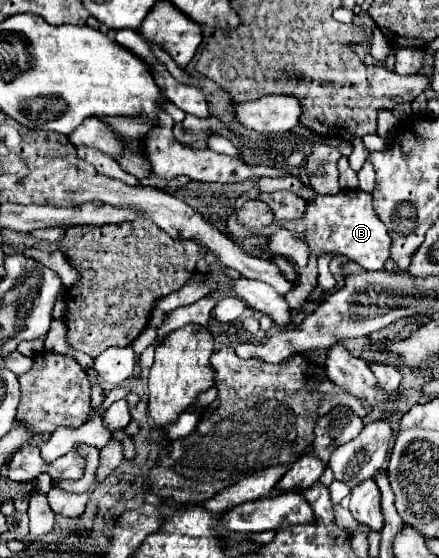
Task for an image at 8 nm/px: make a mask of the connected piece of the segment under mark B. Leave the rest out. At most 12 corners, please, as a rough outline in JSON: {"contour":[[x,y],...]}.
{"contour":[[360,189],[320,195],[304,219],[310,255],[342,253],[366,271],[390,257],[390,233]]}

